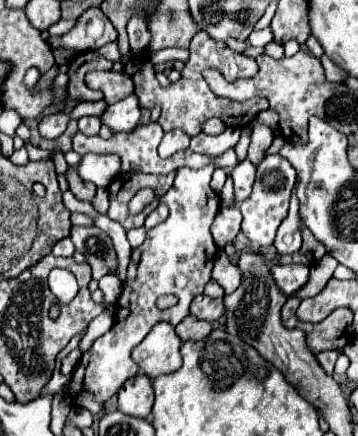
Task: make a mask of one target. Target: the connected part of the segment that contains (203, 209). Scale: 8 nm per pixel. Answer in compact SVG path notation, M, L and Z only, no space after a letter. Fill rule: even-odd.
M208 164L200 170L180 168L172 188L160 198L160 202L168 204L170 216L162 224L148 230L144 244L132 250L124 278L124 290L116 302L114 326L92 342L92 348L82 354L80 366L70 378L68 396L72 398L72 406L98 414L106 400L110 400L128 378L138 374L140 368L130 358L132 348L146 338L154 324L162 320L170 322L172 326L180 324L190 314L192 300L204 292L204 286L210 282L210 272L216 258L216 244L212 240L210 226L220 206L208 206L210 180L214 170L214 164ZM162 294L178 296L178 304L168 310L158 310L156 300Z

